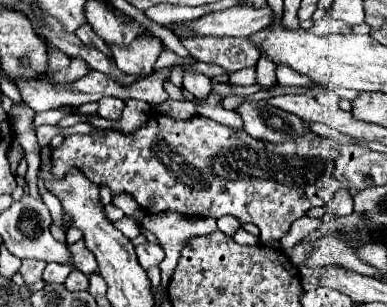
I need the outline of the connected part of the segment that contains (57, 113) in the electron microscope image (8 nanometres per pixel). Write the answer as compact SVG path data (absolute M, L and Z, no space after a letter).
M63 106L57 109L36 113L33 119L34 127L37 128L45 124L55 125L65 116L71 115L72 110L73 108L71 106Z

